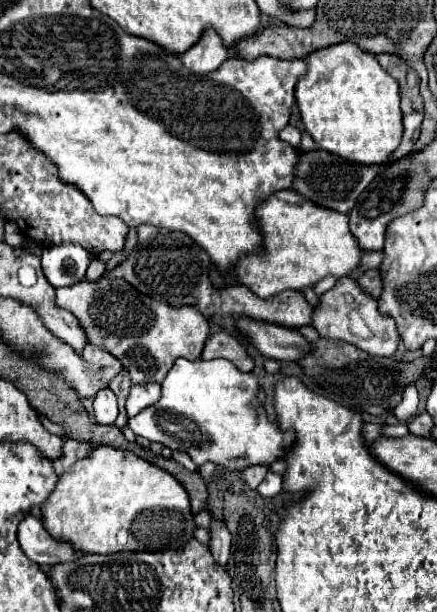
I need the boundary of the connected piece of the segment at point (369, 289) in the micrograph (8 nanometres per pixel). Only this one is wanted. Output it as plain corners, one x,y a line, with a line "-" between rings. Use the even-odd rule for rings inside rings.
377,269
365,271
365,273
357,279
357,283
359,283
359,287
361,287
369,297
373,297
373,299
379,297
379,291
381,291
381,279
379,279
379,275
377,275

